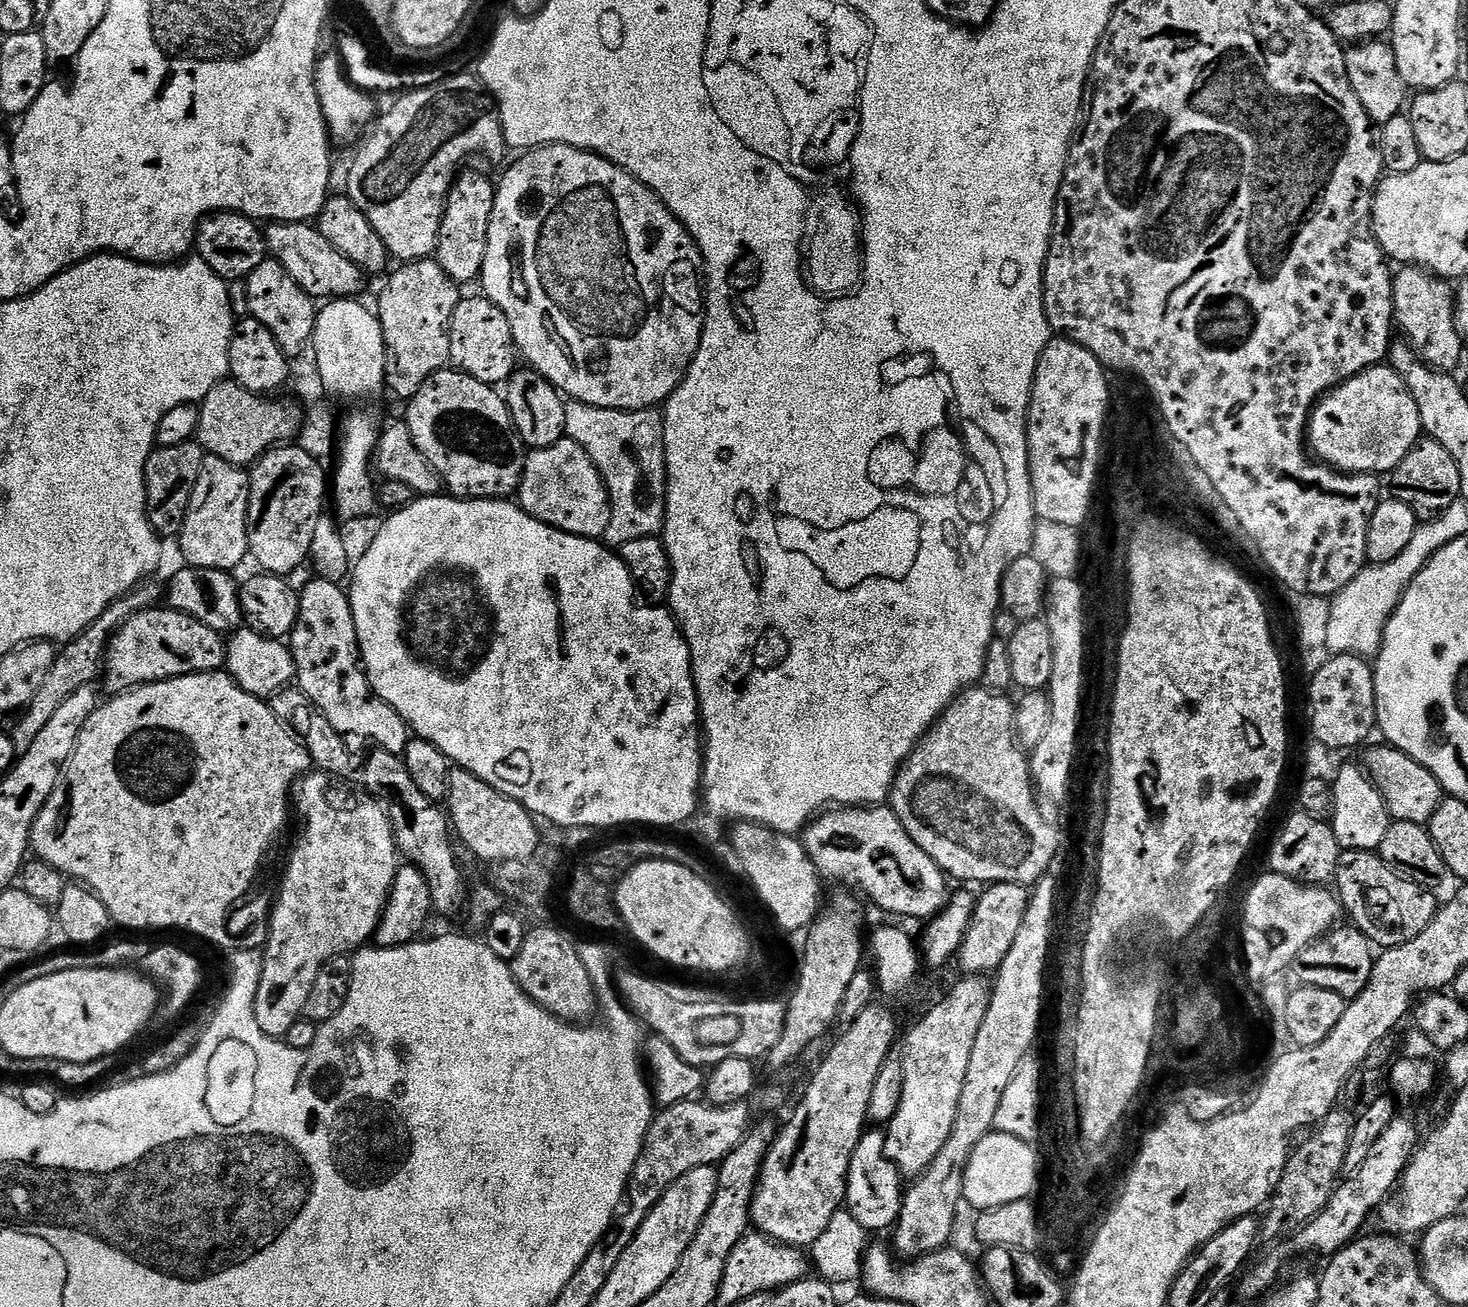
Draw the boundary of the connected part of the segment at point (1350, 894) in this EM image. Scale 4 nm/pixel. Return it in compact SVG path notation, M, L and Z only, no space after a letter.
M1349 848L1341 851L1337 859L1334 891L1346 916L1348 912L1349 918L1352 919L1349 921L1359 928L1373 945L1380 944L1381 949L1397 948L1407 940L1412 940L1422 930L1426 930L1426 926L1430 926L1438 911L1435 891L1401 876L1372 850L1363 852L1357 848Z

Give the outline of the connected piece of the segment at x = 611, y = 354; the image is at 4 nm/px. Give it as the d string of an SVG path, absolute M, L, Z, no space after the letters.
M546 144L521 156L524 157L498 180L485 260L478 277L479 283L484 283L483 295L506 314L519 355L523 359L525 356L529 360L525 361L560 389L565 397L580 400L591 408L619 408L622 412L652 410L663 405L683 380L704 332L706 296L702 291L702 257L695 240L659 196L641 180L587 148Z

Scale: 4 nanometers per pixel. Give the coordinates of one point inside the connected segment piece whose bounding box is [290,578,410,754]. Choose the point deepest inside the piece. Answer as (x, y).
(329, 670)

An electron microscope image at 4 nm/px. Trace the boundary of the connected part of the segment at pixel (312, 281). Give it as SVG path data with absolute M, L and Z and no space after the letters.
M269 223L266 228L266 248L271 259L277 260L298 282L298 286L313 298L352 298L366 281L365 273L358 265L350 262L344 254L334 250L326 238L322 238L319 227L311 223Z

